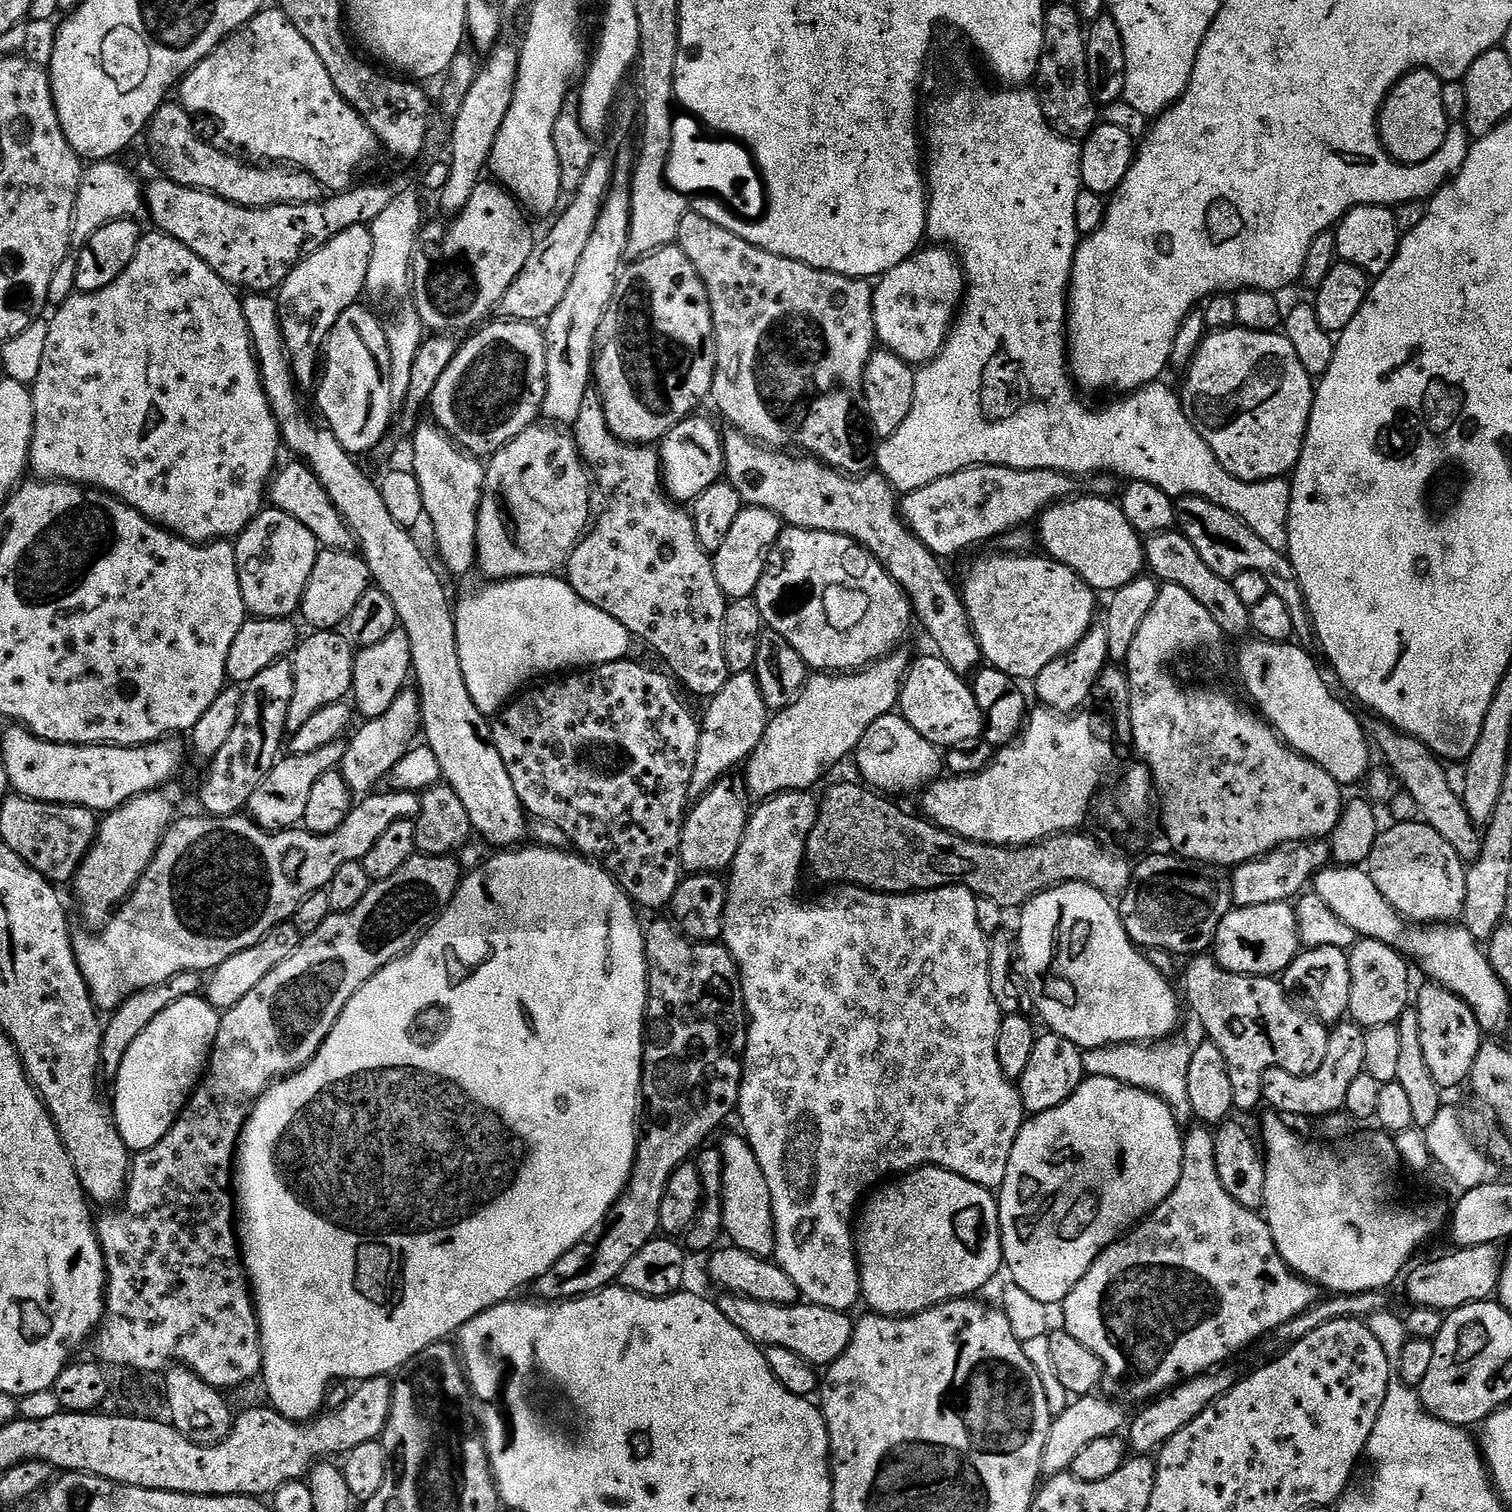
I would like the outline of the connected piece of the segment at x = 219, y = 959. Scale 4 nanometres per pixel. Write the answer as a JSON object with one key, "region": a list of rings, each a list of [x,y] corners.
{"region":[[[397,790],[389,791],[377,791],[375,794],[365,795],[361,799],[364,801],[361,804],[359,801],[353,807],[352,812],[346,818],[346,822],[342,822],[342,826],[338,826],[338,830],[334,830],[329,836],[316,836],[307,830],[266,832],[263,828],[256,825],[255,820],[244,814],[234,816],[199,814],[200,816],[184,817],[181,815],[164,836],[164,841],[158,846],[158,850],[154,854],[150,866],[144,872],[143,878],[136,884],[136,888],[133,890],[131,896],[116,909],[112,919],[103,925],[104,952],[108,956],[113,956],[116,959],[116,964],[100,964],[100,940],[98,937],[91,936],[88,932],[79,933],[78,931],[72,937],[72,948],[76,952],[76,961],[82,970],[84,981],[88,984],[88,991],[92,994],[92,1003],[96,1005],[101,1013],[111,1014],[115,1012],[116,1007],[122,1002],[126,1002],[126,998],[130,998],[136,992],[141,992],[143,988],[167,984],[169,978],[179,972],[207,973],[209,970],[217,968],[222,962],[226,962],[226,958],[230,958],[234,954],[238,954],[242,950],[246,950],[250,946],[257,944],[267,932],[274,930],[278,925],[291,921],[296,915],[298,906],[311,892],[321,891],[322,885],[327,886],[331,882],[338,870],[338,866],[342,866],[351,860],[363,861],[364,856],[370,850],[370,846],[374,846],[374,842],[378,842],[378,838],[382,838],[382,834],[386,831],[387,827],[392,826],[394,822],[398,822],[399,820],[415,820],[419,816],[421,793]]]}

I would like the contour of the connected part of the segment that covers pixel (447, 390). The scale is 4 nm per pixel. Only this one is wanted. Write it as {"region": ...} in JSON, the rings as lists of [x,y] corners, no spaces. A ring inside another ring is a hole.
{"region":[[[500,318],[497,321],[497,324],[485,323],[467,337],[469,340],[465,344],[457,347],[450,366],[446,366],[442,378],[438,378],[434,393],[434,402],[438,404],[442,416],[439,427],[477,458],[491,457],[492,453],[518,438],[522,430],[533,427],[537,423],[536,415],[541,415],[546,398],[548,342],[545,333],[541,329],[539,332],[535,323],[526,320]]]}

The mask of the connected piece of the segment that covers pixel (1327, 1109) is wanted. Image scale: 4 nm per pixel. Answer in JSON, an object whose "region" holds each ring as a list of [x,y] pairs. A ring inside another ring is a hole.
{"region":[[[1345,1018],[1328,1033],[1326,1062],[1309,1076],[1295,1076],[1281,1068],[1266,1070],[1262,1078],[1262,1100],[1269,1104],[1271,1111],[1288,1116],[1317,1116],[1323,1118],[1339,1113],[1344,1108],[1346,1093],[1358,1074],[1364,1071],[1366,1062],[1365,1029],[1355,1020]],[[1288,1115],[1288,1116],[1287,1116]]]}

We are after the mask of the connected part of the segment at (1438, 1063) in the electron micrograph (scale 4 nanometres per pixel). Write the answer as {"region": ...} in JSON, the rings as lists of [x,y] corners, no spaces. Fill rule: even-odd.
{"region":[[[1424,982],[1420,993],[1415,993],[1414,1007],[1418,1014],[1418,1026],[1422,1030],[1422,1054],[1426,1058],[1426,1066],[1430,1066],[1430,1075],[1441,1090],[1456,1088],[1472,1075],[1474,1058],[1478,1058],[1478,1050],[1482,1043],[1482,1029],[1478,1018],[1474,1018],[1474,1010],[1462,998],[1458,998],[1441,984]]]}

